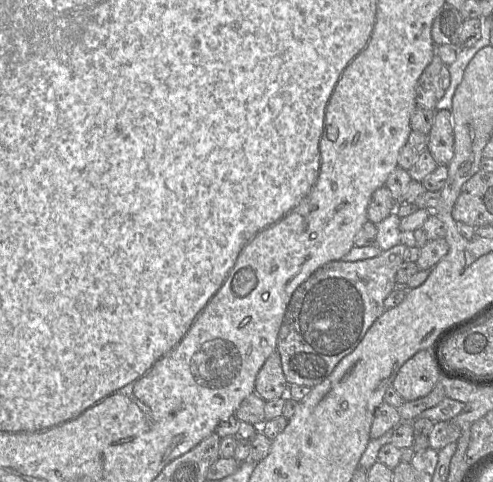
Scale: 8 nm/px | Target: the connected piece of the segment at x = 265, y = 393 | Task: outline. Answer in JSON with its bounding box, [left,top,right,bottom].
[255,351,289,401]

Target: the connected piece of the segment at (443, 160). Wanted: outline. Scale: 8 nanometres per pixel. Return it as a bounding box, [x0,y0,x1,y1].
[427,110,454,165]

